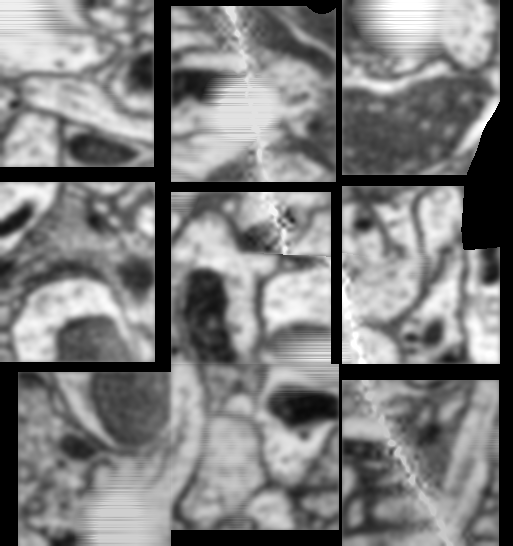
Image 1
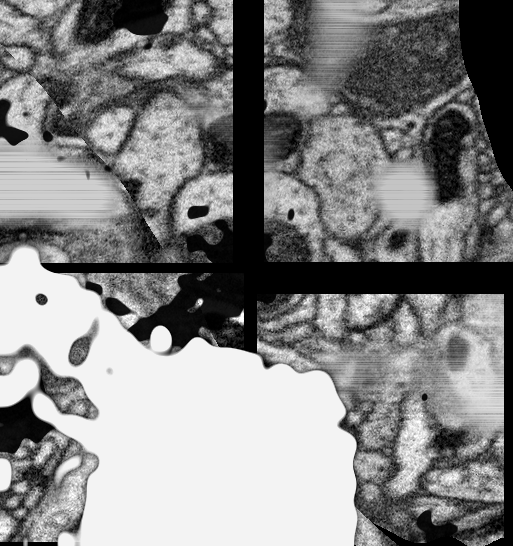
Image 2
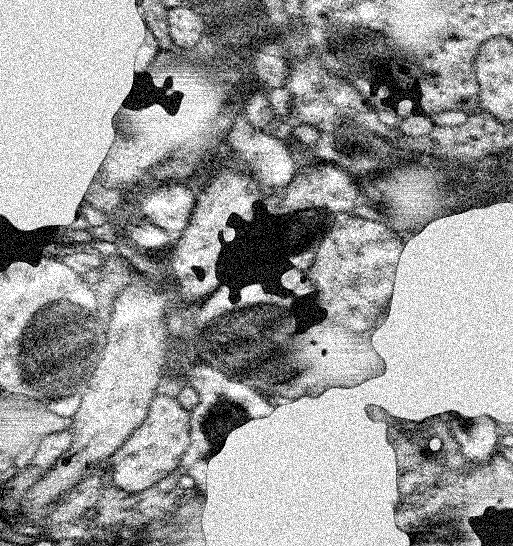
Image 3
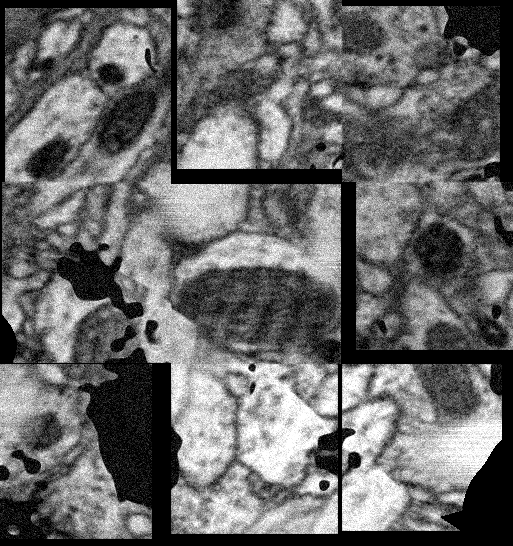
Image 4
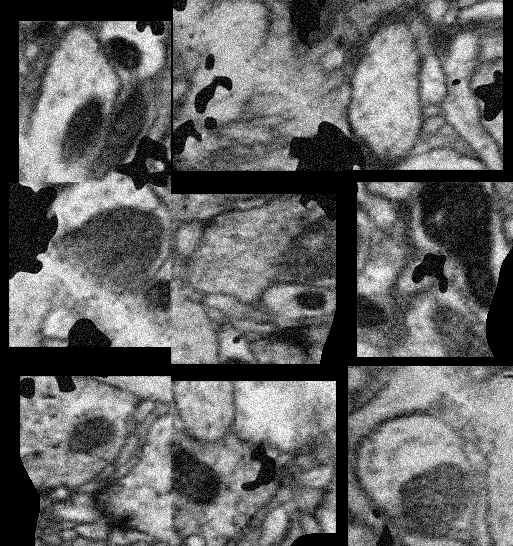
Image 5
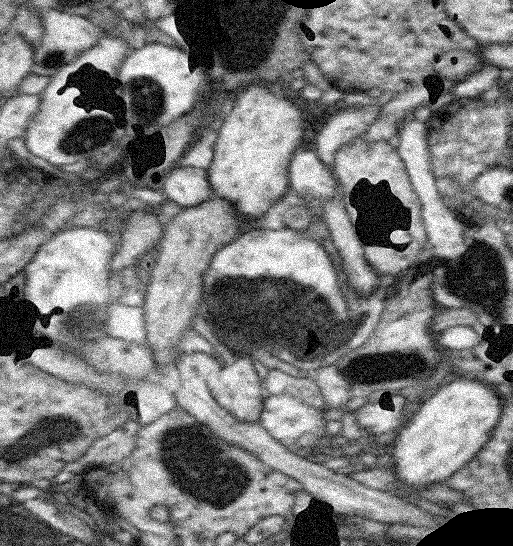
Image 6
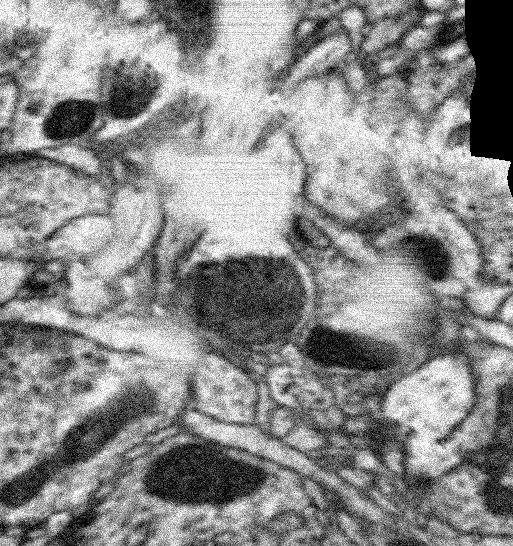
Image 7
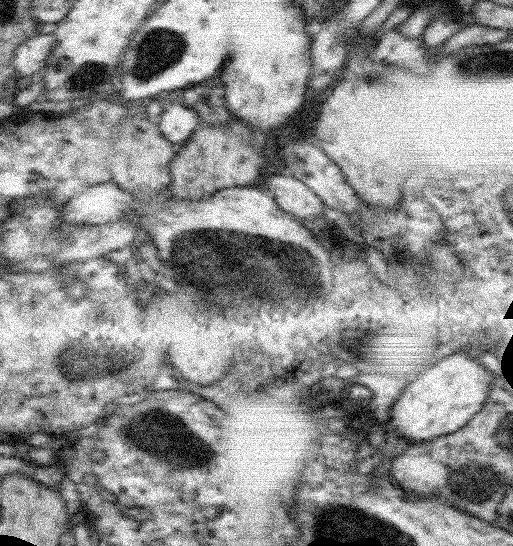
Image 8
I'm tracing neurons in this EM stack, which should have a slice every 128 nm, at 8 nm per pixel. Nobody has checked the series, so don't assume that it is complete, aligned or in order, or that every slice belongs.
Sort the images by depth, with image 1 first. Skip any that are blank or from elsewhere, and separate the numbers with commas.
1, 2, 3, 4, 5, 6, 7, 8

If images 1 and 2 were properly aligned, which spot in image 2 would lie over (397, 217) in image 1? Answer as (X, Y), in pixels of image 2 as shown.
(399, 134)

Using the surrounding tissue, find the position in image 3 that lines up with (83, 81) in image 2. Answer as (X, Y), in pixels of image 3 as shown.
(141, 151)

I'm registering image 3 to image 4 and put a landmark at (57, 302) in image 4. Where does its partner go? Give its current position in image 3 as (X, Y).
(10, 289)

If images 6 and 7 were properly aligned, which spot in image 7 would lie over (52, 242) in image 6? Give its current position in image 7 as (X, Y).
(48, 230)

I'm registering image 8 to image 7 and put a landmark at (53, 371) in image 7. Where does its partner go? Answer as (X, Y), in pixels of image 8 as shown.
(24, 312)

